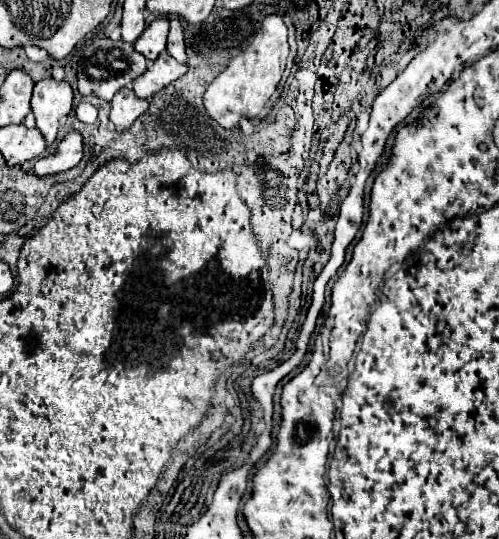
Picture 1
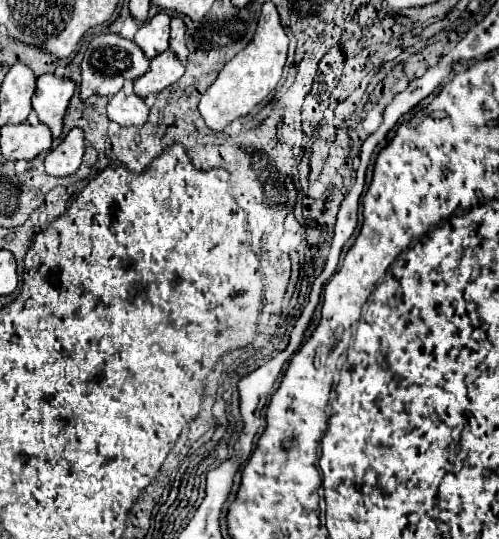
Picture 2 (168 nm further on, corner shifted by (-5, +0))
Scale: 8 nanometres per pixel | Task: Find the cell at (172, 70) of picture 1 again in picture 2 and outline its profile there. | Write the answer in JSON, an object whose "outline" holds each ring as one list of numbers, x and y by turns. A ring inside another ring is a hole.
{"outline":[[168,49,150,61,150,69,146,75,134,81,134,93,142,99,150,93,160,93,168,85,176,83,184,75,184,71,184,63]]}

